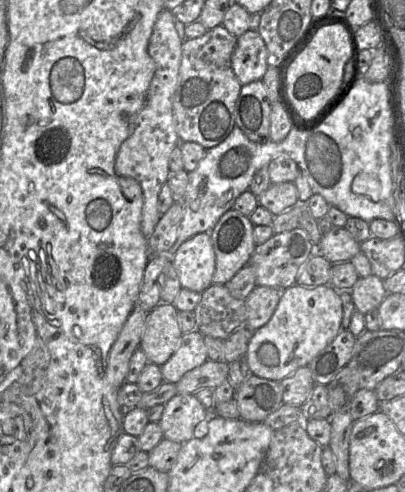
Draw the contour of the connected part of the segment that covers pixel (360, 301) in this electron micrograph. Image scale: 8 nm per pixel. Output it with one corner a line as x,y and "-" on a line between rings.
374,274
367,277
359,277
351,289
356,311
364,315
378,308
387,294
384,280

